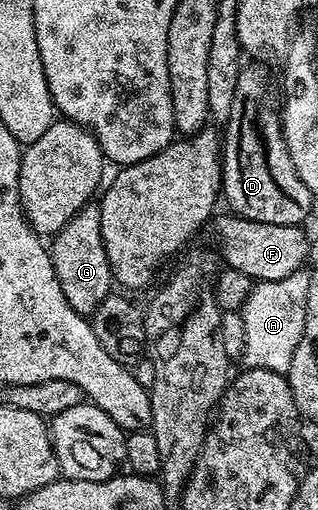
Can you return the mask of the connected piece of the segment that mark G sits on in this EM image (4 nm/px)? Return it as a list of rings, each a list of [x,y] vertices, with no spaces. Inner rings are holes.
[[[88,205],[79,210],[54,236],[49,251],[51,263],[55,266],[55,276],[65,293],[65,301],[78,315],[90,317],[98,309],[106,295],[112,294],[113,276],[109,257],[101,237],[101,217],[94,206]]]

